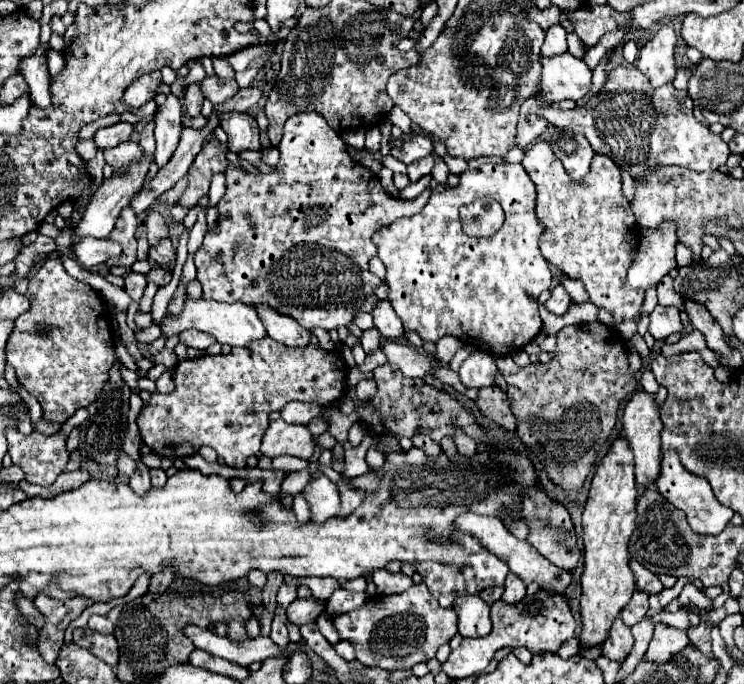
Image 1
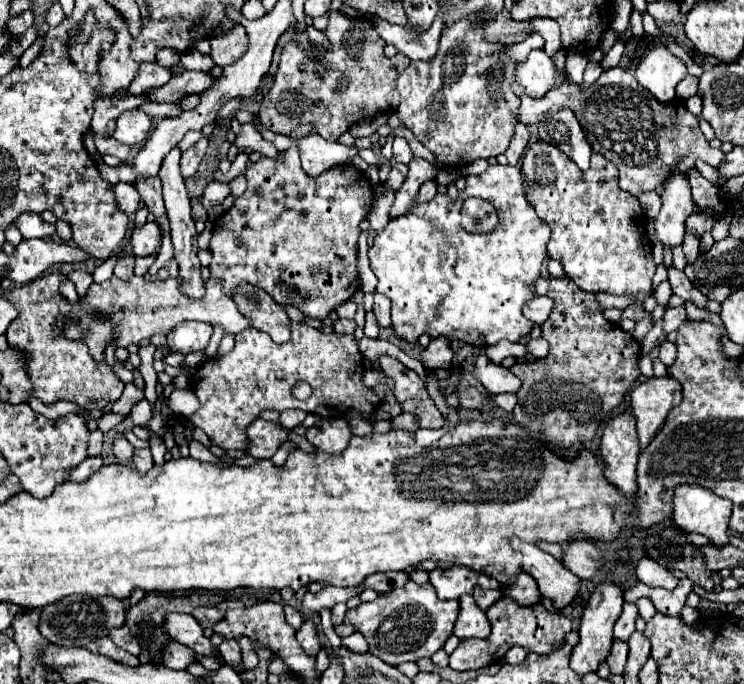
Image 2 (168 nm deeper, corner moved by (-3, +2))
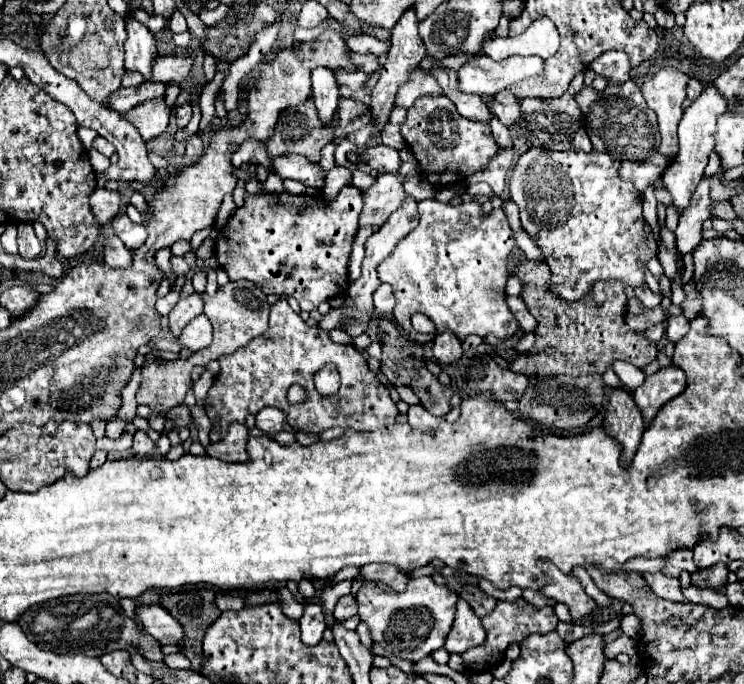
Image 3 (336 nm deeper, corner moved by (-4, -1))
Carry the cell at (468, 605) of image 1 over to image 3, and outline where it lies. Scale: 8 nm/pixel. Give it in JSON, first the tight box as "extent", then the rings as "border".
{"extent":[444,600,486,654],"border":[[[458,600],[454,624],[444,642],[444,648],[450,654],[462,654],[468,648],[480,646],[484,642],[484,638],[486,638],[486,632],[480,624],[480,618],[472,612],[472,608],[464,600]]]}

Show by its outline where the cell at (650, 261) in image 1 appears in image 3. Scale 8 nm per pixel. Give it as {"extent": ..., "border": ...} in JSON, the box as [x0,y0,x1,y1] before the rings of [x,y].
{"extent":[664,84,728,212],"border":[[[714,84],[706,86],[704,92],[696,98],[696,102],[692,102],[678,126],[678,138],[680,138],[680,152],[678,152],[678,160],[666,168],[664,172],[664,186],[666,190],[672,194],[674,198],[674,208],[678,212],[684,212],[686,204],[690,204],[690,196],[694,192],[694,188],[698,186],[698,182],[702,180],[704,168],[708,164],[710,154],[714,152],[714,132],[716,132],[716,120],[718,116],[722,116],[722,112],[728,110],[728,104],[724,100],[724,96],[718,92],[718,88]]]}

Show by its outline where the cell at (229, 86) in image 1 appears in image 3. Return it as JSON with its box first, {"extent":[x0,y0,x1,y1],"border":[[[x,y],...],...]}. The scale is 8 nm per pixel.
{"extent":[108,82,164,114],"border":[[[146,82],[146,84],[140,84],[140,86],[130,86],[130,88],[118,88],[116,92],[112,92],[108,96],[108,106],[120,114],[126,114],[130,108],[146,102],[146,100],[152,100],[152,98],[158,98],[158,96],[164,96],[164,84],[158,84],[158,82]]]}

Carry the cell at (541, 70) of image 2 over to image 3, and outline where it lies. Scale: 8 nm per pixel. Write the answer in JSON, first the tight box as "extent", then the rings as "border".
{"extent":[456,54,542,96],"border":[[[478,54],[464,62],[456,72],[458,90],[478,96],[494,96],[508,84],[520,82],[522,78],[532,78],[542,74],[542,60],[538,56],[512,56],[500,62]]]}

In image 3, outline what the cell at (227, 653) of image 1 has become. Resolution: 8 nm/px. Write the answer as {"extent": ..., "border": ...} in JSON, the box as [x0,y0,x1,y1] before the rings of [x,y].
{"extent":[136,604,182,644],"border":[[[158,604],[136,606],[136,618],[142,628],[154,636],[160,644],[178,644],[182,642],[182,626]]]}

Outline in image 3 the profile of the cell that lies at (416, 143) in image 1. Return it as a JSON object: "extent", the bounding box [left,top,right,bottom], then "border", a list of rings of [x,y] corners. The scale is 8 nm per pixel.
{"extent":[360,144,400,172],"border":[[[384,144],[368,146],[360,152],[360,160],[366,162],[376,172],[396,172],[400,168],[400,154]]]}

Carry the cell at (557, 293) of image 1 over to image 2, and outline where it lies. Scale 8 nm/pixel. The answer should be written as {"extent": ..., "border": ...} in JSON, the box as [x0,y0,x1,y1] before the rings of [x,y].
{"extent":[525,297,553,325],"border":[[[535,297],[525,305],[525,317],[529,317],[533,323],[541,325],[545,319],[549,319],[553,309],[553,299],[551,297]]]}

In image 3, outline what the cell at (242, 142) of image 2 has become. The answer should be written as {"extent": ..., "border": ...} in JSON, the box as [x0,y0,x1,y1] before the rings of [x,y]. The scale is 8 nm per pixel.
{"extent":[272,154,326,190],"border":[[[294,154],[294,156],[280,156],[272,164],[274,164],[274,172],[278,176],[282,176],[282,178],[298,180],[306,188],[316,188],[316,190],[324,188],[326,172],[318,164],[312,164],[310,160],[306,160],[304,156],[298,156],[298,154]]]}

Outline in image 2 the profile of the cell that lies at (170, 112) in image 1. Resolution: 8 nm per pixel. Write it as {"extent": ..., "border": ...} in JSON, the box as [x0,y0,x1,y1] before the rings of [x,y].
{"extent":[159,147,205,297],"border":[[[173,147],[167,157],[163,159],[161,171],[159,171],[159,179],[163,183],[163,199],[165,199],[165,207],[167,207],[167,217],[171,223],[171,237],[173,237],[173,249],[175,249],[175,259],[179,263],[179,277],[183,279],[185,291],[189,293],[189,297],[201,297],[201,293],[205,293],[203,289],[203,281],[199,275],[201,263],[197,257],[197,231],[195,231],[195,221],[191,219],[191,205],[189,205],[189,197],[187,197],[187,189],[183,183],[183,177],[179,173],[179,159],[181,159],[181,149]]]}

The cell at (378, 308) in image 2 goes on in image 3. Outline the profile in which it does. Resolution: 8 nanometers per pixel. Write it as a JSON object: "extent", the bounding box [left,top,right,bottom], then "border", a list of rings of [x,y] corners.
{"extent":[374,284,394,316],"border":[[[380,284],[374,292],[374,308],[378,314],[384,316],[392,316],[392,308],[394,308],[394,294],[392,288],[388,284]]]}

